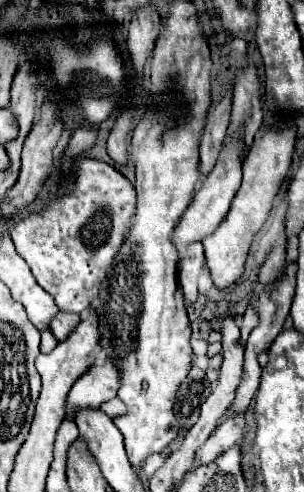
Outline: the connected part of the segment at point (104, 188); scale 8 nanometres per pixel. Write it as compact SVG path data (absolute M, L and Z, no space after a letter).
M81 155L73 189L53 197L41 211L17 215L11 223L11 239L57 307L67 313L85 313L97 301L101 277L121 247L133 215L133 183L109 163Z

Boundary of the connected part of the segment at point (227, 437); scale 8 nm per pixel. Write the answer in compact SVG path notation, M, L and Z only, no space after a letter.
M225 419L217 425L217 429L209 435L209 439L201 445L197 451L197 463L211 463L217 455L227 451L231 445L239 443L243 437L241 427L235 423L235 419Z

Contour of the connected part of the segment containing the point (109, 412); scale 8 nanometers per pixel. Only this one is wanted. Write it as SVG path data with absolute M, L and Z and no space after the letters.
M115 397L111 401L105 401L105 405L101 405L101 409L103 409L103 413L107 417L117 417L119 413L125 413L125 405L123 405L123 401L119 397Z

